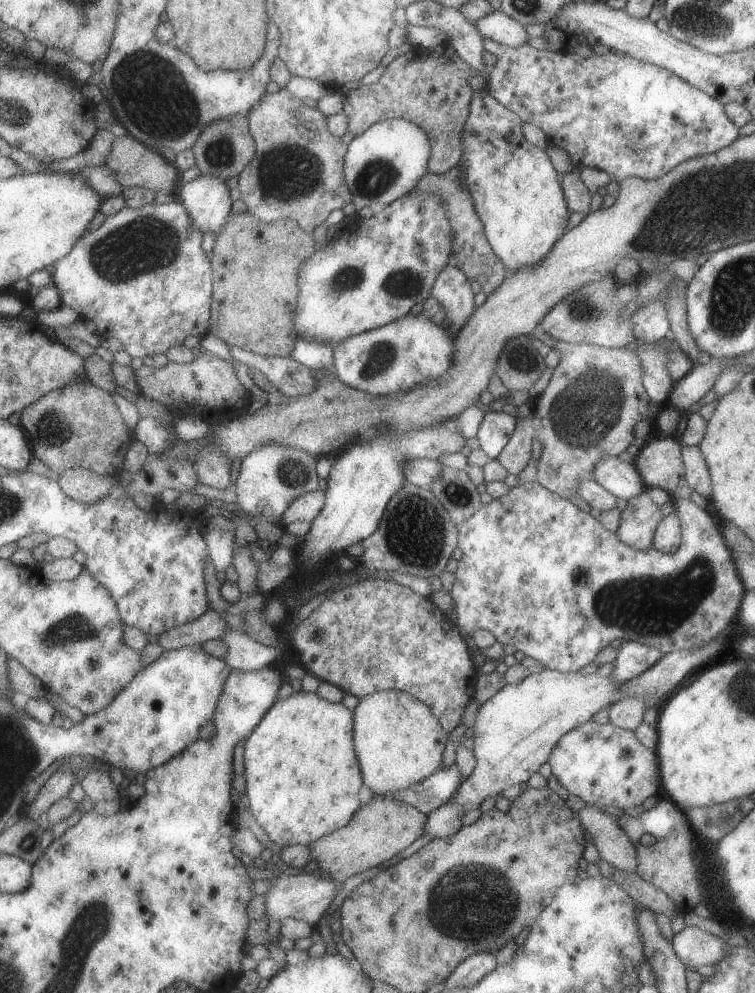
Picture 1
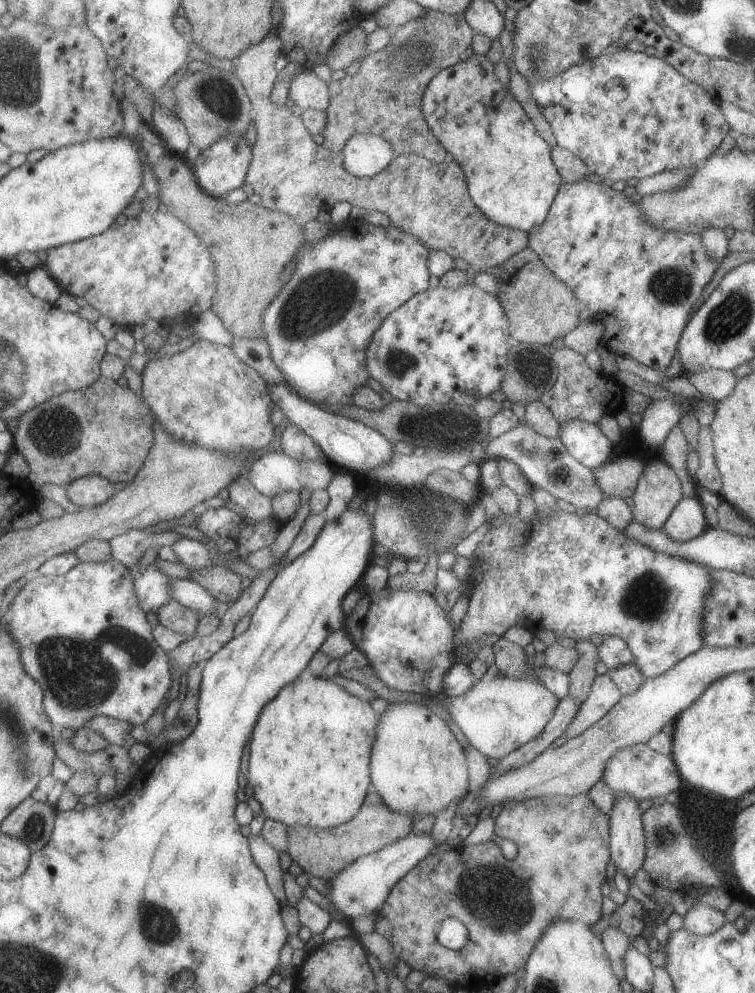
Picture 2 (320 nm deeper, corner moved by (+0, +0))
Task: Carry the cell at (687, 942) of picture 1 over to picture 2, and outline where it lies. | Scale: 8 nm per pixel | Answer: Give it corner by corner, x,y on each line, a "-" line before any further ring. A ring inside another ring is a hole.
695,904
690,906
683,917
683,928
697,936
712,935
725,923
723,912
708,907
707,905

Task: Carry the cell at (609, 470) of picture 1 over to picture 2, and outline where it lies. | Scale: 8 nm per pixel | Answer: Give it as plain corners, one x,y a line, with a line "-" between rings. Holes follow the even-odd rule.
572,418
560,425
560,439
569,452
591,470
601,466
613,448
598,423
590,423
582,418

